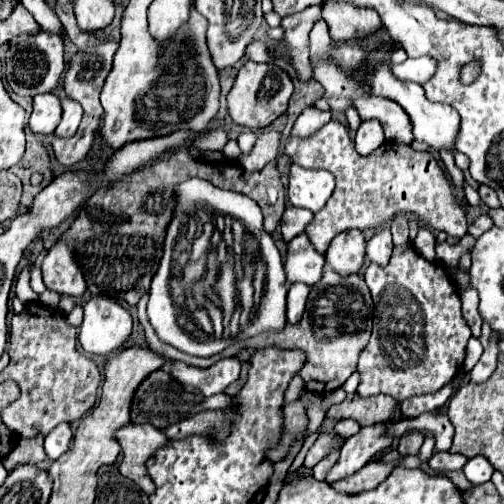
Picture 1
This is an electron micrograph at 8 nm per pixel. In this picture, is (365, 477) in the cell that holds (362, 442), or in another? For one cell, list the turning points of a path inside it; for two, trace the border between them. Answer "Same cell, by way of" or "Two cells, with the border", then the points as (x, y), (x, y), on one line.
Two cells, with the border (332, 485), (355, 474), (360, 468), (371, 462), (371, 459), (378, 458)

